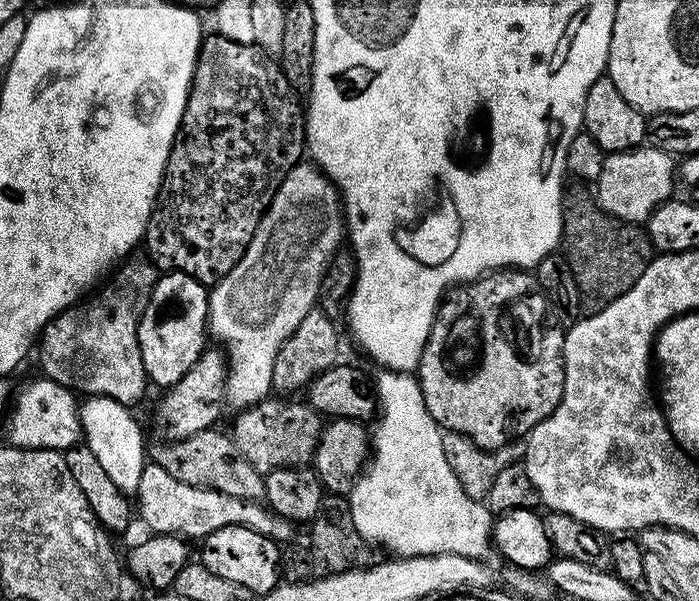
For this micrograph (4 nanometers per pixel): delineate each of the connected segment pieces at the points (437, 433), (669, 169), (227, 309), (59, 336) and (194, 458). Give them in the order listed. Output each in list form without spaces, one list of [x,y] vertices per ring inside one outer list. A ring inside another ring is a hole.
[[[380,370],[377,373],[374,391],[378,415],[374,420],[376,429],[373,427],[370,432],[370,459],[346,496],[358,534],[381,549],[389,548],[392,551],[389,553],[400,558],[458,554],[471,560],[484,560],[488,548],[490,552],[493,513],[489,512],[484,500],[470,498],[470,494],[462,490],[462,482],[458,482],[454,470],[450,470],[446,450],[442,450],[444,432],[434,418],[430,418],[430,410],[426,410],[419,379],[407,372]]]
[[[641,146],[628,152],[609,152],[605,155],[602,174],[598,174],[594,181],[594,195],[603,212],[608,212],[615,220],[640,226],[655,208],[673,195],[672,183],[677,183],[677,180],[678,164],[669,152]]]
[[[301,162],[288,171],[274,194],[270,206],[260,220],[254,238],[246,246],[240,261],[221,280],[211,285],[208,294],[207,331],[221,340],[228,361],[226,400],[233,409],[249,408],[260,400],[269,399],[273,391],[274,358],[298,322],[317,307],[319,284],[329,260],[345,243],[344,206],[335,184],[311,162]]]
[[[129,255],[111,273],[112,281],[89,304],[77,302],[66,311],[59,312],[46,325],[40,334],[38,352],[40,348],[40,368],[44,371],[41,373],[47,379],[72,389],[84,398],[105,396],[129,406],[136,406],[143,398],[144,391],[150,388],[150,381],[142,366],[142,350],[138,350],[138,322],[146,310],[146,302],[150,302],[150,294],[158,279],[158,268],[147,255],[136,255]]]
[[[211,427],[185,440],[160,442],[154,463],[162,466],[166,474],[178,478],[178,482],[186,482],[189,486],[218,490],[222,494],[230,494],[230,498],[263,501],[265,473],[254,470],[254,466],[250,466],[250,462],[242,458],[238,446],[227,431],[216,431],[215,427]]]

